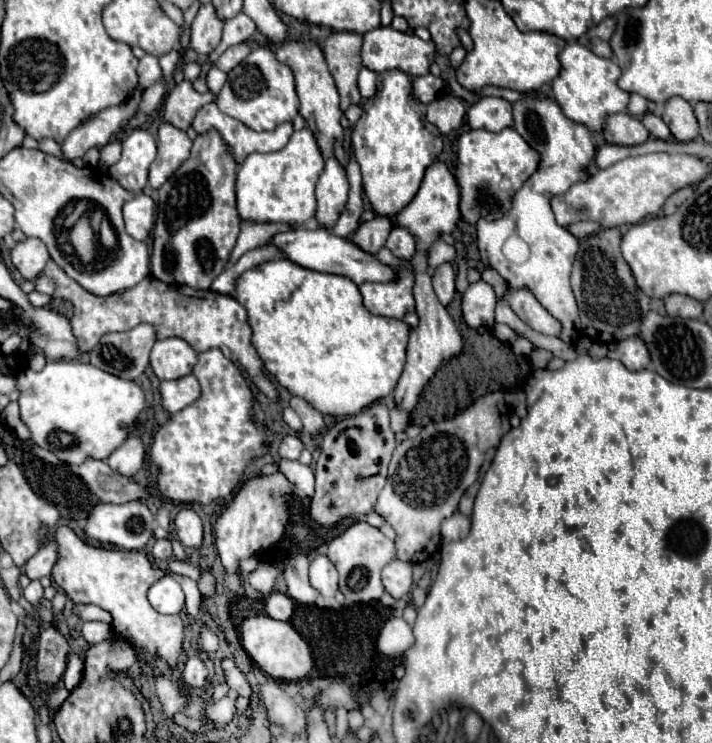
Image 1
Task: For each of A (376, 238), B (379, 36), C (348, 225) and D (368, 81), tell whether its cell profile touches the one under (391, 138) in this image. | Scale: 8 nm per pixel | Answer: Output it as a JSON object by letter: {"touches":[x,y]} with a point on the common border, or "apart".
{"A":{"touches":[383,216]},"B":{"touches":[398,70]},"C":{"touches":[360,174]},"D":{"touches":[376,89]}}

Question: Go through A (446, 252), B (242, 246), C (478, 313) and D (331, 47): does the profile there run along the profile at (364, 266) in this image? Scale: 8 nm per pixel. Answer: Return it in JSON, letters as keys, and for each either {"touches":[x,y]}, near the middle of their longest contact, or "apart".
{"A":"apart","B":{"touches":[280,231]},"C":"apart","D":"apart"}

